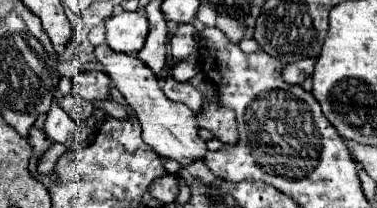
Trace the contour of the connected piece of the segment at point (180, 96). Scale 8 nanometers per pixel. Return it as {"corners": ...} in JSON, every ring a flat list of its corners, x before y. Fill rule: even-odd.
{"corners":[[168,73,166,75,166,83,164,83,164,93,166,93,166,97,168,99,172,99,172,101,180,101,180,103,184,103,184,105,188,105,194,113,198,113,200,111,200,107,202,107,202,95,190,85,190,83,178,83,178,81,174,81,172,79,172,75]]}

